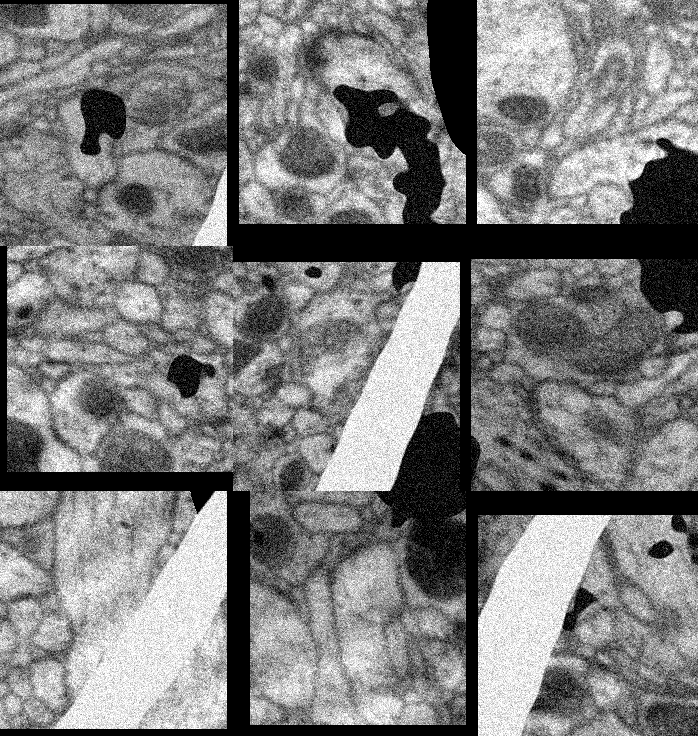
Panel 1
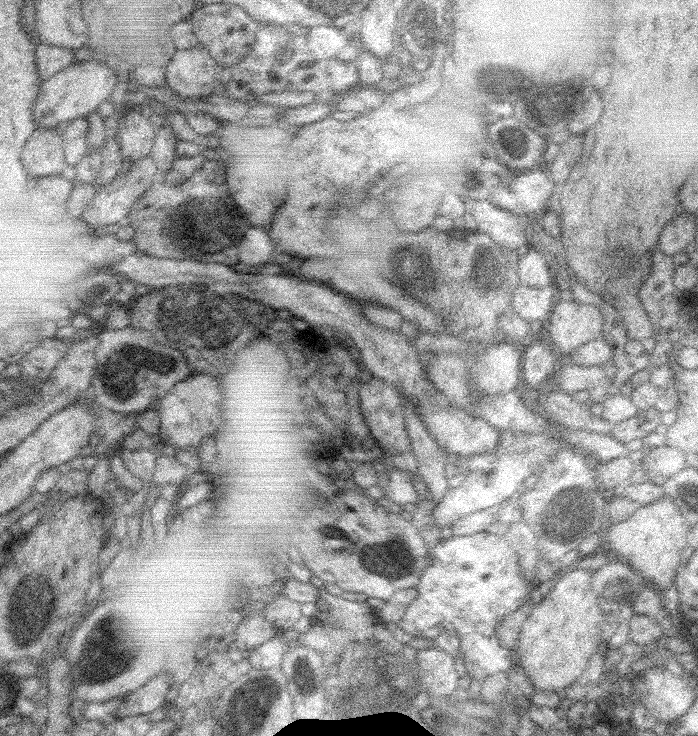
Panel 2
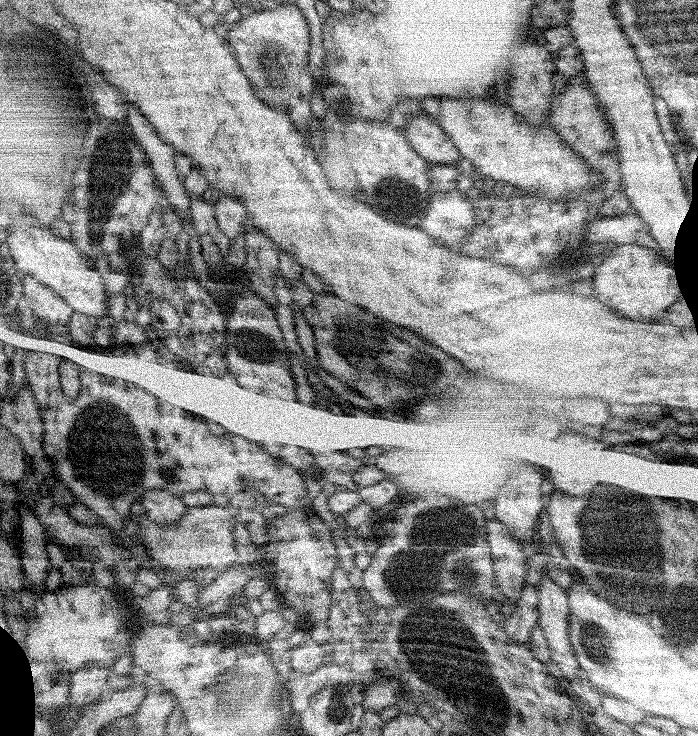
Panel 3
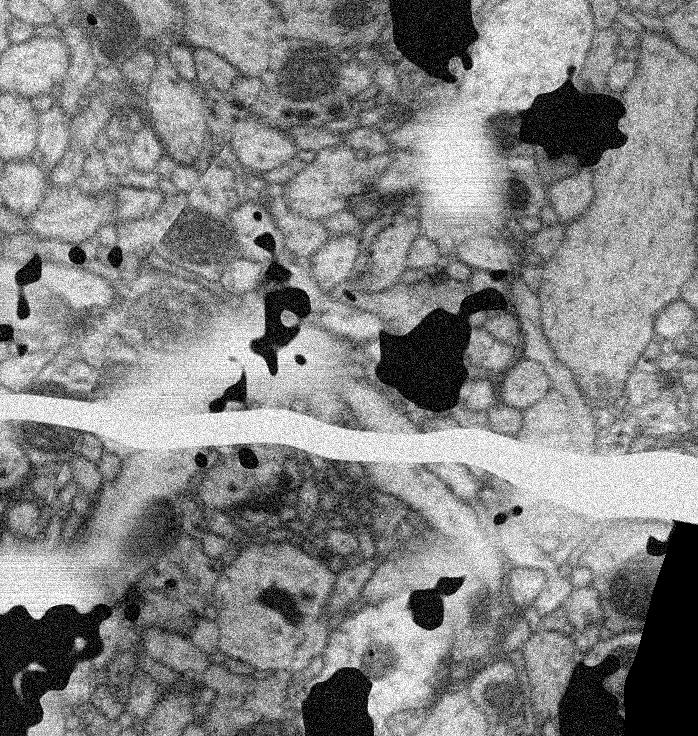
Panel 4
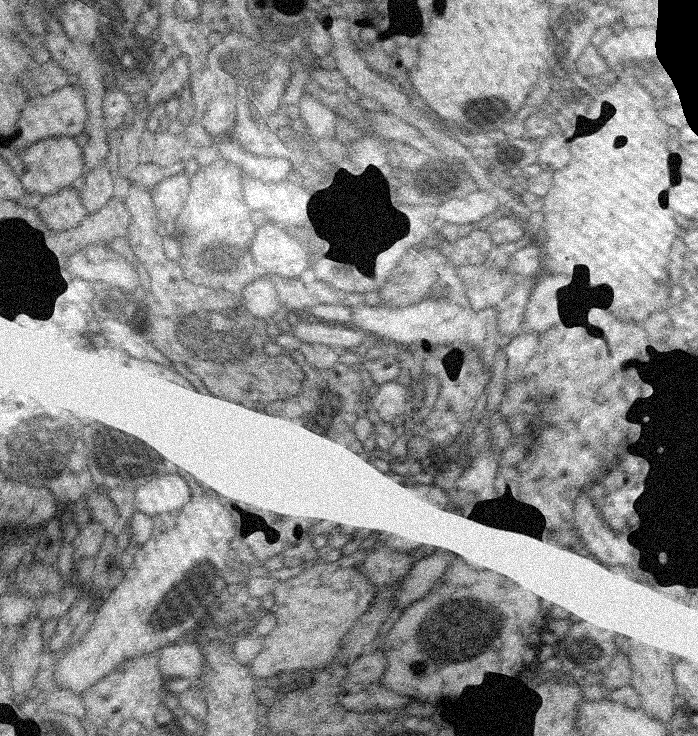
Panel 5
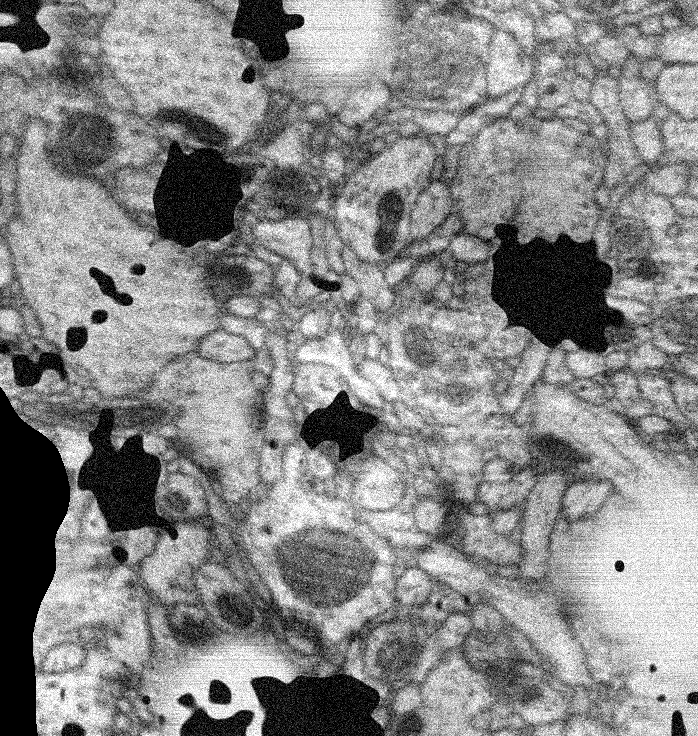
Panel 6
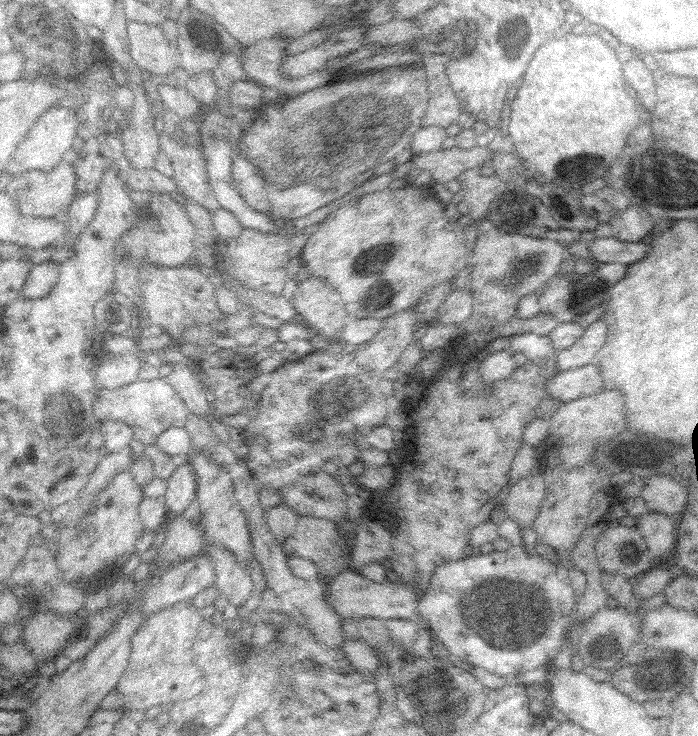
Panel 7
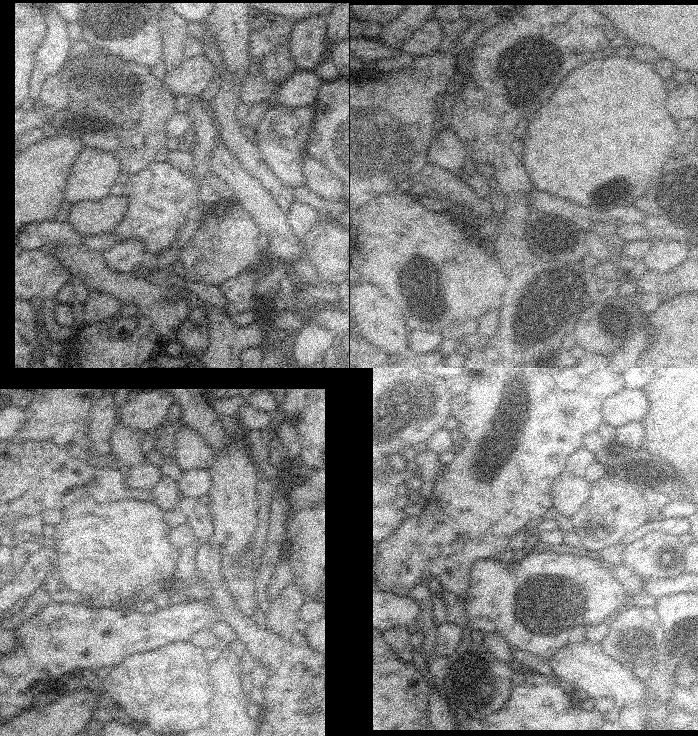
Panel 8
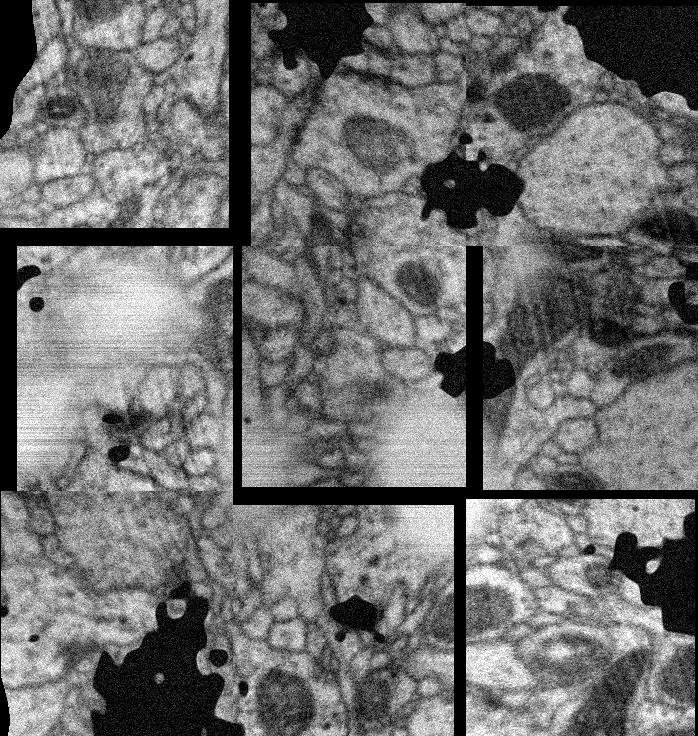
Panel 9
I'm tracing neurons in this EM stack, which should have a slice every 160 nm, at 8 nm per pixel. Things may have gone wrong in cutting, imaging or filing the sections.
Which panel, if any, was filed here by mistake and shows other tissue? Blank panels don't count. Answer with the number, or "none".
3

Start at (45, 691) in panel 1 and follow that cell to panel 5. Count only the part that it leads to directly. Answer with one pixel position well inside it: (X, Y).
(66, 210)

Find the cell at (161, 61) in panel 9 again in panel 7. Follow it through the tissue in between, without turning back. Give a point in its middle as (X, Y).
(149, 47)

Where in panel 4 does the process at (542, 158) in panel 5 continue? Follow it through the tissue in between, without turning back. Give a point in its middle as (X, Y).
(568, 199)

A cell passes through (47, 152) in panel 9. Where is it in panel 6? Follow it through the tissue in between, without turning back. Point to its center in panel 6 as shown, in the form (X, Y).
(689, 90)

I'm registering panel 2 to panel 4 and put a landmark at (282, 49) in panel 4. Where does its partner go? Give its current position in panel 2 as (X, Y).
(262, 26)

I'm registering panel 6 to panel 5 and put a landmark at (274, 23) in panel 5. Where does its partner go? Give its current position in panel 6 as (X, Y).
(400, 22)

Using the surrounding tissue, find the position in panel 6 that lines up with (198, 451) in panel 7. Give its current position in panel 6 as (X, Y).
(564, 379)

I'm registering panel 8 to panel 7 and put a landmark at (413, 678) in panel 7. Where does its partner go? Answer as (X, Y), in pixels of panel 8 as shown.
(447, 683)

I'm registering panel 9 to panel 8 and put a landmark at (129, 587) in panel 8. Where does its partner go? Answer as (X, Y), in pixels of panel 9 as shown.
(125, 565)

